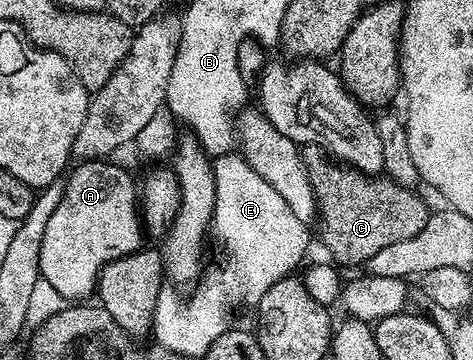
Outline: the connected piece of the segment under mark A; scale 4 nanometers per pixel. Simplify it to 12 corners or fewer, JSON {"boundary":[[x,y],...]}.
{"boundary":[[107,159],[67,173],[40,274],[87,301],[139,252],[137,181]]}

